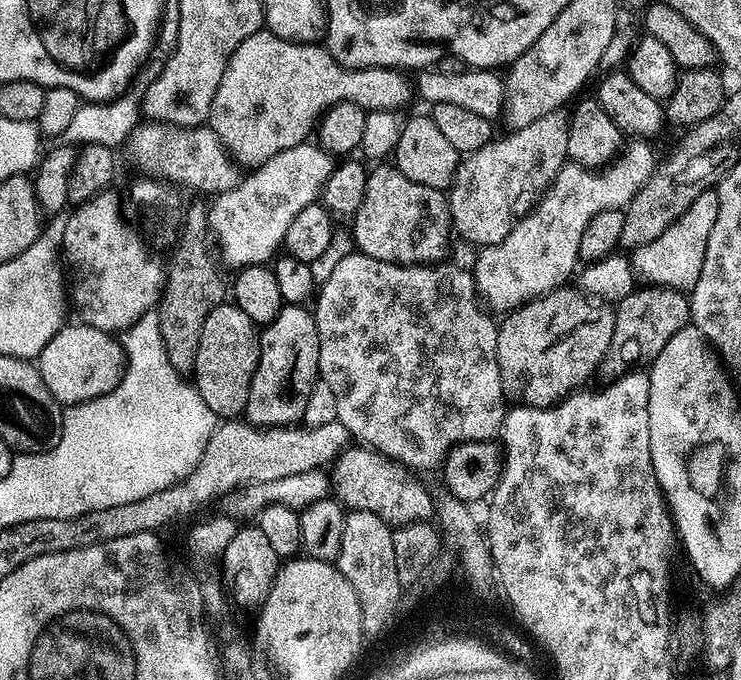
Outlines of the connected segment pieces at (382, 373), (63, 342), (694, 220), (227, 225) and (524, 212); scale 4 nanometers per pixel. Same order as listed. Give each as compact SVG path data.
M353 250L334 266L330 278L319 285L314 296L314 315L318 330L318 366L319 379L329 384L334 390L334 399L338 402L338 420L346 426L349 437L361 445L394 458L413 470L420 468L439 469L448 456L448 452L460 443L475 440L495 441L501 435L506 411L506 393L502 386L502 374L498 366L498 327L497 321L491 320L489 309L482 303L482 297L476 290L476 277L471 271L459 268L449 262L434 264L391 264L378 258L370 258L365 252Z
M83 322L75 323L65 323L58 329L38 357L42 382L46 382L46 390L50 390L62 406L81 404L102 394L110 394L124 376L126 367L123 343L113 333Z
M709 190L698 194L694 202L690 202L690 210L682 214L654 242L646 242L646 246L635 249L631 253L633 269L641 277L644 276L649 285L662 288L679 288L690 290L698 282L702 274L702 262L706 258L706 246L710 242L710 230L714 230L714 222L718 219L718 194Z
M305 142L290 146L290 150L282 150L282 154L274 154L274 158L259 165L255 171L257 173L250 177L247 175L234 190L221 192L211 201L208 210L211 229L219 249L226 252L233 269L249 268L251 264L267 265L281 251L286 230L290 230L290 222L294 222L296 215L306 210L306 206L319 201L320 191L324 189L326 178L330 178L333 167L333 157L319 143Z
M562 110L540 115L532 123L509 131L510 134L493 139L481 150L465 155L457 164L452 185L448 189L447 202L451 210L453 231L456 231L475 247L500 244L515 228L516 223L527 216L550 190L558 173L568 162L569 115Z

